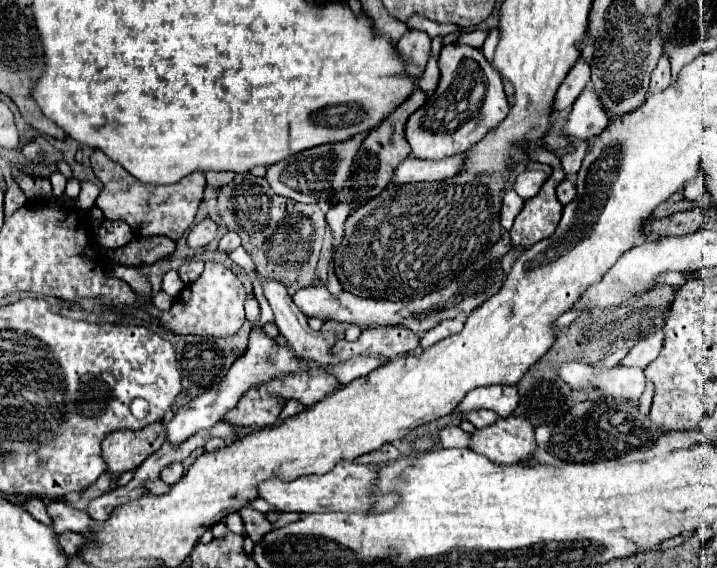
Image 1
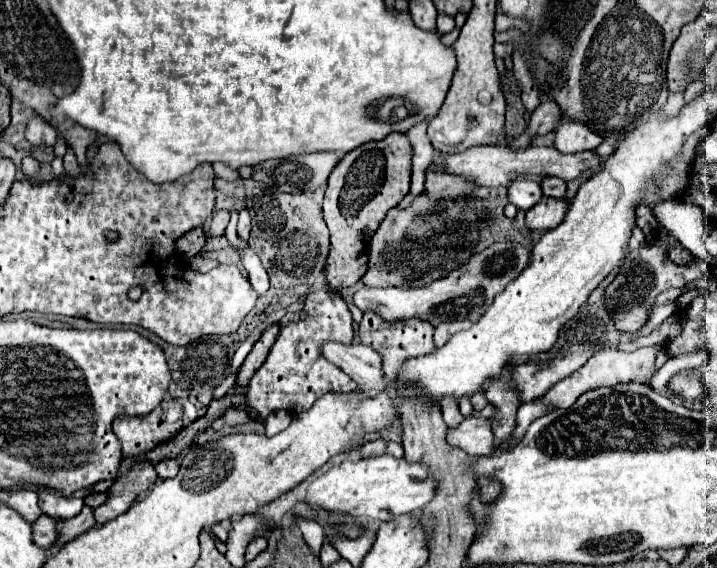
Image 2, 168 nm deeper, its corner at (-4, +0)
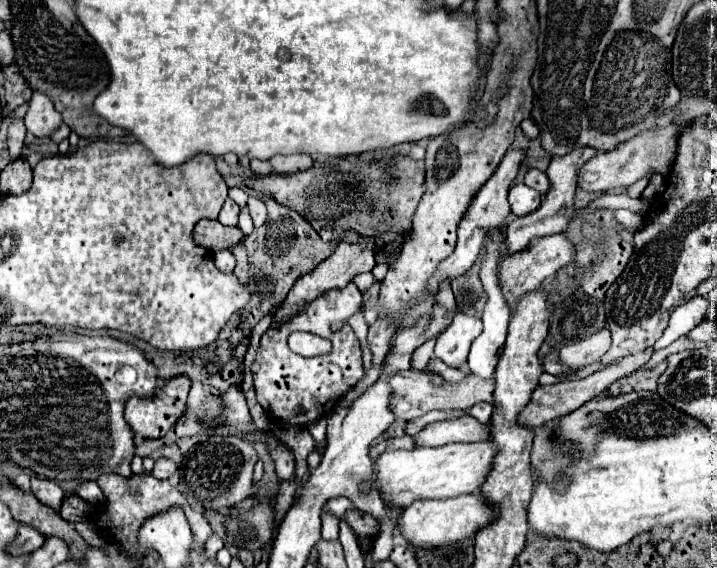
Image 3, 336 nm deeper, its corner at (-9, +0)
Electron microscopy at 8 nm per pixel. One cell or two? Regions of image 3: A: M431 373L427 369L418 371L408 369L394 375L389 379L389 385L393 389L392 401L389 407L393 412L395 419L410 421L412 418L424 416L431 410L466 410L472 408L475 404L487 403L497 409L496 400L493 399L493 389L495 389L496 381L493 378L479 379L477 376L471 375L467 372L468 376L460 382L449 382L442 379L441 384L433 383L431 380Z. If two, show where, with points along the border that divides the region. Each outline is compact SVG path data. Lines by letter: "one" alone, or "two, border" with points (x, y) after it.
A: one

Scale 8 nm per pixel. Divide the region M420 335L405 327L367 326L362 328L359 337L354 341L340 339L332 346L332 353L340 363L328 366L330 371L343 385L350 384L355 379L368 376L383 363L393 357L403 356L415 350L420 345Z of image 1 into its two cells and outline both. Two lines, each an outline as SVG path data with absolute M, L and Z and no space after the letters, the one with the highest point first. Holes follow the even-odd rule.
M367 326L354 341L340 339L332 346L339 361L356 356L378 356L388 360L403 356L420 345L420 335L405 327Z
M356 356L328 367L339 382L347 385L353 380L359 379L359 377L368 376L386 362L388 360L379 359L378 356Z

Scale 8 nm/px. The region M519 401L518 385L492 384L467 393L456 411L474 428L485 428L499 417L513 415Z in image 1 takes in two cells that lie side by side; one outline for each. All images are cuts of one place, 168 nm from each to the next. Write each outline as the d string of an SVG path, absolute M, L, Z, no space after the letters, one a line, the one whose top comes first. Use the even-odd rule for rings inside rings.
M492 384L467 393L456 411L464 416L468 411L485 409L492 410L500 417L507 417L513 415L519 401L518 385Z
M485 409L468 411L468 413L463 416L463 418L468 420L476 429L491 426L499 417L500 416L496 415L492 410Z

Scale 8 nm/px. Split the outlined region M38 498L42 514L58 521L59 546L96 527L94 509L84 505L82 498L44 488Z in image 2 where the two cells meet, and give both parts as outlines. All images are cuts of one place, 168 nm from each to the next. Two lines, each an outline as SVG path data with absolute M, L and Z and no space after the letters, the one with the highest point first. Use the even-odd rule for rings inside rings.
M43 488L38 492L38 498L42 514L46 514L46 516L57 521L72 519L84 508L84 500L82 498L62 495L62 493L57 493L50 489Z
M84 505L81 512L69 520L58 521L58 545L74 540L75 537L96 527L94 509Z

